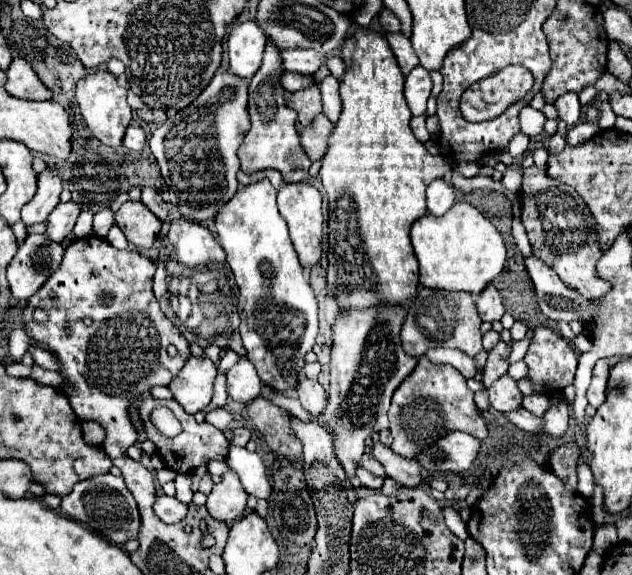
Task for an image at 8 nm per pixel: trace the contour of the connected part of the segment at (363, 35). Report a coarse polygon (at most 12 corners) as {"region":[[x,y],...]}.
{"region":[[384,40],[342,46],[322,158],[342,314],[408,306],[410,226],[452,172],[408,126]]}

